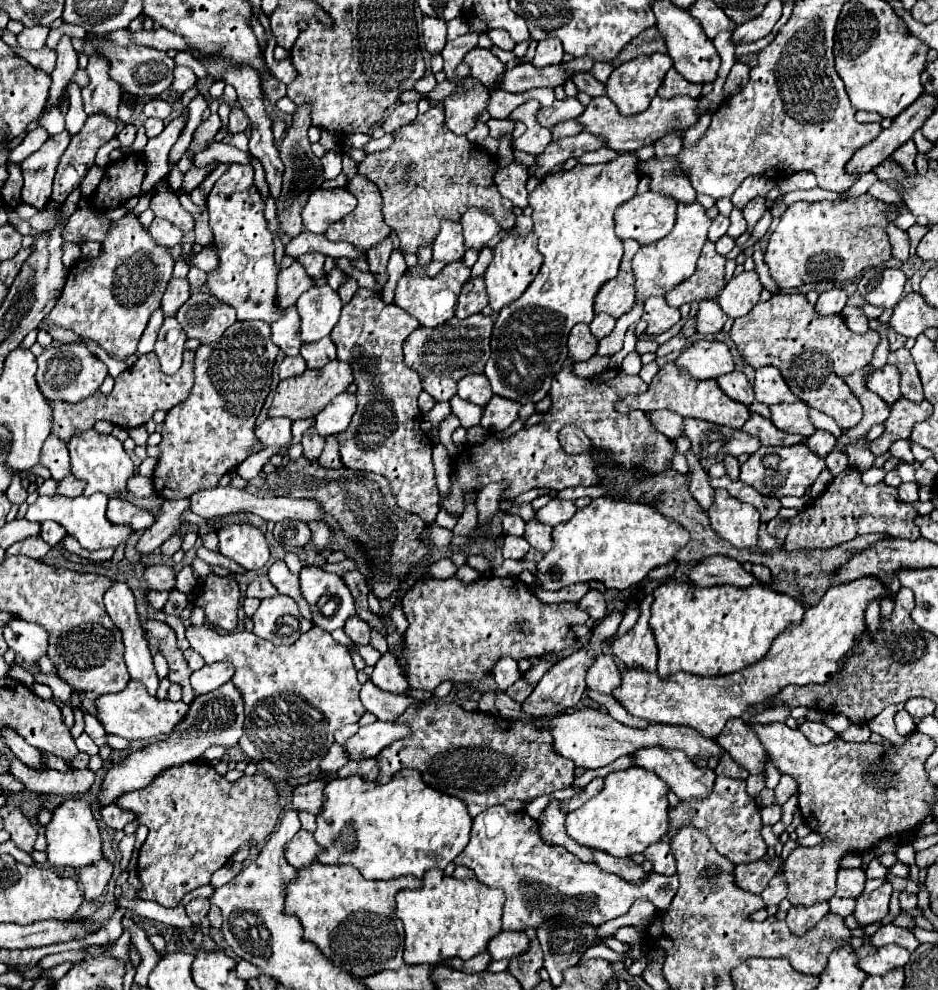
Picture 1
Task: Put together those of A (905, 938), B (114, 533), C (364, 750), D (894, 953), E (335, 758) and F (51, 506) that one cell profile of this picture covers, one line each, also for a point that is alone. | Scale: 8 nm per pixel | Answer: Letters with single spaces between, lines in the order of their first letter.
A
B F
C
D
E

